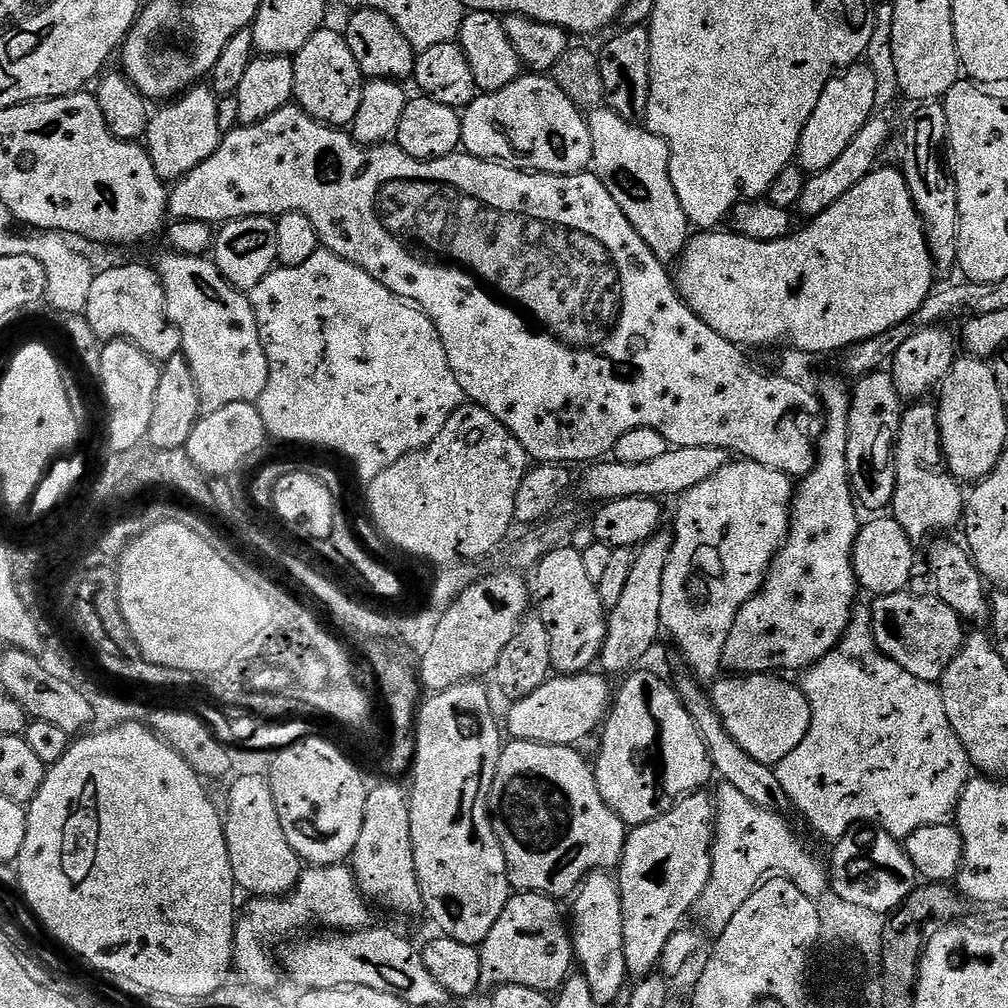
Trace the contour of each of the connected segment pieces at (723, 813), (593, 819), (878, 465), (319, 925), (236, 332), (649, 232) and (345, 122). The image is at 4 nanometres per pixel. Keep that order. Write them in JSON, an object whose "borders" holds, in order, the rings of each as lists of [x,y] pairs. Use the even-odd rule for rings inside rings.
{"borders":[[[[721,783],[720,786],[721,788],[714,792],[716,818],[712,837],[710,880],[706,882],[706,888],[702,890],[700,900],[696,903],[694,916],[697,916],[712,934],[726,930],[726,926],[730,926],[730,918],[738,914],[738,906],[742,906],[742,902],[746,902],[746,898],[750,898],[750,894],[754,894],[754,890],[773,874],[792,880],[794,886],[802,890],[802,894],[816,901],[816,892],[820,892],[820,871],[825,869],[825,865],[821,861],[816,861],[814,853],[808,852],[807,846],[796,837],[795,830],[784,821],[785,817],[779,812],[755,805],[728,783]]],[[[509,739],[500,749],[500,761],[498,770],[494,774],[492,783],[492,795],[490,797],[490,815],[492,817],[492,829],[496,832],[498,842],[506,854],[506,866],[508,867],[509,885],[517,893],[540,892],[543,896],[561,898],[560,896],[571,897],[584,883],[584,877],[590,872],[601,870],[612,870],[617,867],[624,853],[624,842],[626,839],[626,825],[620,821],[618,814],[606,806],[602,794],[596,785],[596,773],[593,765],[588,764],[576,753],[577,749],[572,746],[562,744],[539,744],[538,742],[522,742],[521,740]]],[[[877,370],[861,376],[851,389],[852,406],[848,410],[848,441],[846,442],[846,462],[852,491],[859,503],[876,514],[879,508],[887,509],[896,493],[896,439],[900,436],[902,401],[888,370]]],[[[331,864],[325,868],[308,866],[301,871],[300,880],[287,896],[279,898],[252,898],[247,901],[248,909],[243,909],[236,922],[236,946],[234,968],[245,984],[261,990],[272,990],[282,977],[278,960],[272,957],[268,944],[291,932],[305,930],[339,930],[351,932],[369,927],[373,923],[369,901],[360,893],[356,877],[351,867]],[[303,928],[308,928],[304,929]]],[[[167,254],[160,260],[158,275],[164,287],[164,311],[178,331],[182,354],[188,359],[194,380],[198,382],[201,413],[222,410],[231,404],[256,404],[268,381],[268,356],[260,340],[260,331],[252,301],[218,270],[211,259],[204,256]]],[[[607,106],[591,109],[586,116],[592,143],[591,171],[610,190],[614,202],[622,206],[622,214],[638,230],[642,242],[650,246],[650,250],[665,266],[671,265],[680,257],[690,239],[688,215],[682,210],[682,202],[678,202],[678,194],[674,190],[674,182],[670,178],[670,150],[668,143],[661,136],[655,136],[647,127],[627,120]]],[[[328,26],[321,27],[320,31],[312,35],[310,42],[306,42],[306,46],[302,46],[302,50],[295,53],[292,65],[292,94],[295,103],[306,110],[314,120],[321,120],[334,128],[351,125],[358,114],[358,106],[362,106],[362,90],[366,77],[360,72],[359,64],[350,52],[346,36],[339,31],[331,32]]]]}

